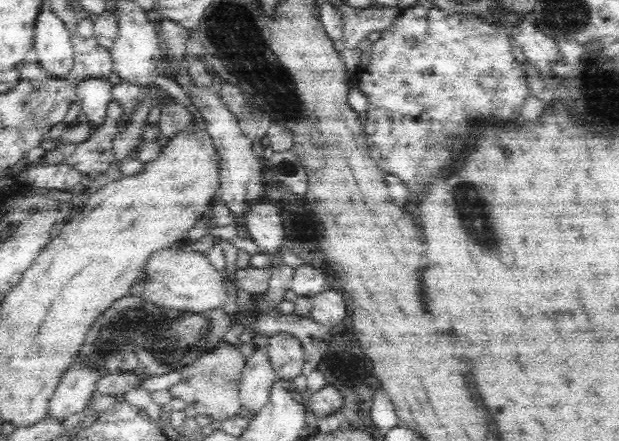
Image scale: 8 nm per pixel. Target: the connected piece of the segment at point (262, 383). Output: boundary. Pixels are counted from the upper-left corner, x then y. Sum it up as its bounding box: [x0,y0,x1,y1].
[240,333,276,414]

